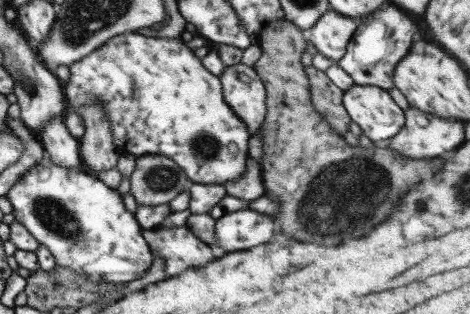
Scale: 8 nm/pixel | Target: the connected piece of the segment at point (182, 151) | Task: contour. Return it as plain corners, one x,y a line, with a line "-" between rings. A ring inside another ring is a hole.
144,31
137,33
125,33
116,37
113,37
109,41
106,41
102,46
99,46
94,52
88,54
88,56
73,62
69,66
70,78
68,82
63,84
63,90
65,93
66,102
68,106
78,107
78,105
104,105
104,111
110,119
110,129
112,129
112,141
116,144
118,150
126,153
133,154
136,157
142,155
162,155
171,158
182,170
185,171
190,182
198,182
198,184
226,184
226,182
232,182
246,172
246,160
249,156
249,142
250,142
250,130
248,125
244,121
240,120
240,117
226,104
223,98
222,82
220,82
219,76
212,74
209,70
204,68
202,60
198,58
194,50
190,50
186,46
185,42
180,38
166,39
166,38
151,38
144,35
-
235,144
238,148
236,154
228,154
228,146

